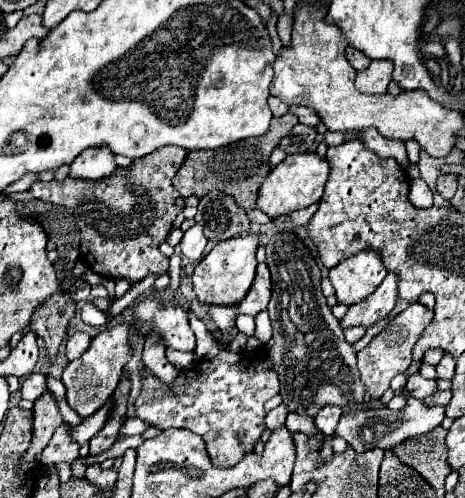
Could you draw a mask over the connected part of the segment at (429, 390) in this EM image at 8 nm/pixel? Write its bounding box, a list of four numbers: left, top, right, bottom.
[405,373,439,399]

